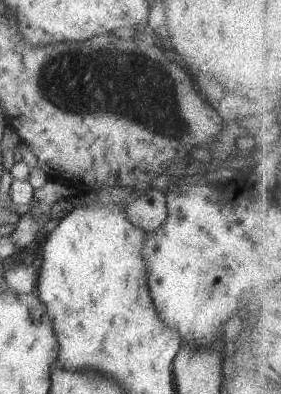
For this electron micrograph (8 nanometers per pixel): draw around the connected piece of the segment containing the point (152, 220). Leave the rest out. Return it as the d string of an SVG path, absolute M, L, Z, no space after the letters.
M150 188L133 203L124 205L126 217L145 232L155 232L167 220L165 193Z

